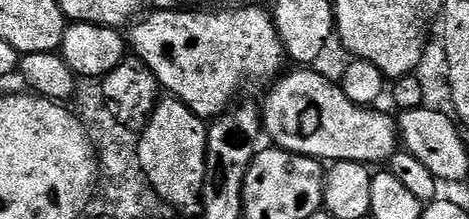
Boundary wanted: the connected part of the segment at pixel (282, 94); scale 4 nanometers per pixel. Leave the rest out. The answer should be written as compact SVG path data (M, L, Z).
M293 70L293 72L288 76L288 74L282 75L280 79L276 81L268 89L269 97L265 100L265 108L263 104L263 132L266 137L269 136L276 147L281 148L284 152L292 152L294 156L312 156L315 160L320 160L322 162L336 162L338 160L350 160L351 162L359 162L360 164L367 164L370 166L376 166L376 164L384 165L386 162L393 159L399 151L399 133L397 131L397 126L394 117L391 115L384 116L381 112L375 112L377 110L370 110L368 107L361 107L359 105L353 104L348 100L347 96L344 94L344 90L341 88L340 83L333 83L325 77L321 77L319 73L314 70Z

